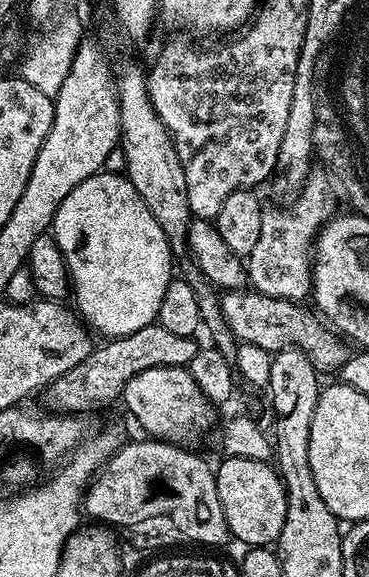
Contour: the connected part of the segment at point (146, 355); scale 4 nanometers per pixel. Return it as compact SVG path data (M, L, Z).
M159 324L146 328L138 328L138 332L130 332L130 336L110 338L101 341L77 367L63 372L56 380L42 391L43 409L58 414L83 415L86 410L96 410L108 406L124 393L128 381L138 372L146 372L146 368L188 367L194 356L202 349L193 336L178 336L174 332L166 332Z

